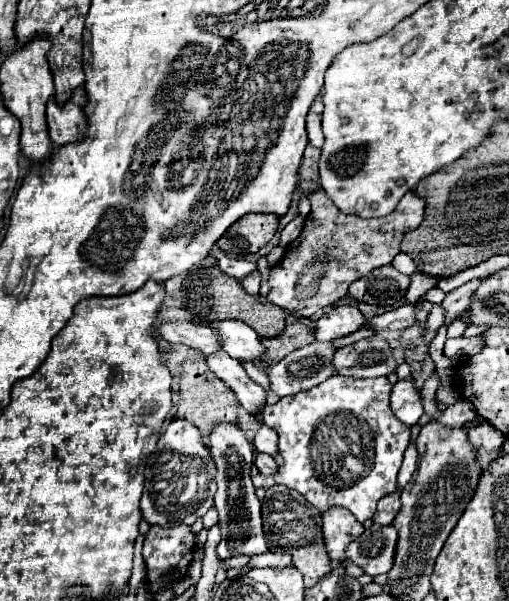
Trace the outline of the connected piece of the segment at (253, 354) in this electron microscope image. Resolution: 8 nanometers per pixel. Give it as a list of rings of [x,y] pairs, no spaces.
[[[238,320],[212,322],[212,328],[222,332],[224,352],[240,362],[256,362],[266,354],[262,340],[256,336],[256,330]]]

